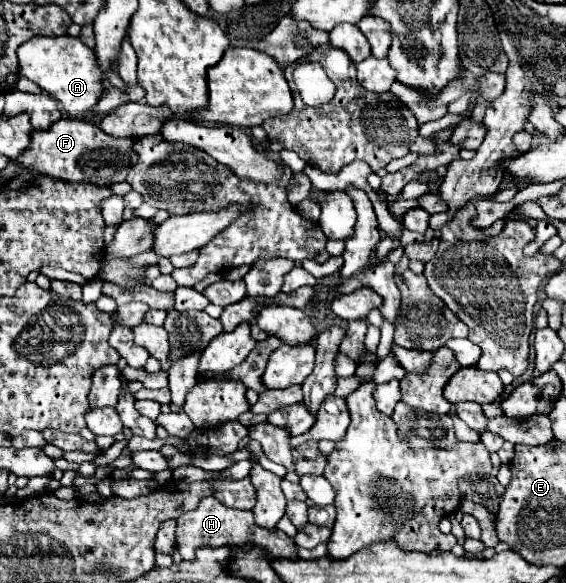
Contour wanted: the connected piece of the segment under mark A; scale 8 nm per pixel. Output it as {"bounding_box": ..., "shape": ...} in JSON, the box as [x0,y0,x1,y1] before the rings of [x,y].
{"bounding_box":[19,34,103,118],"shape":[[[69,34],[65,36],[33,36],[31,40],[19,46],[19,70],[25,78],[41,86],[49,96],[53,96],[61,108],[77,118],[87,110],[93,110],[103,84],[101,84],[101,70],[95,60],[95,52],[85,46],[79,38]]]}

